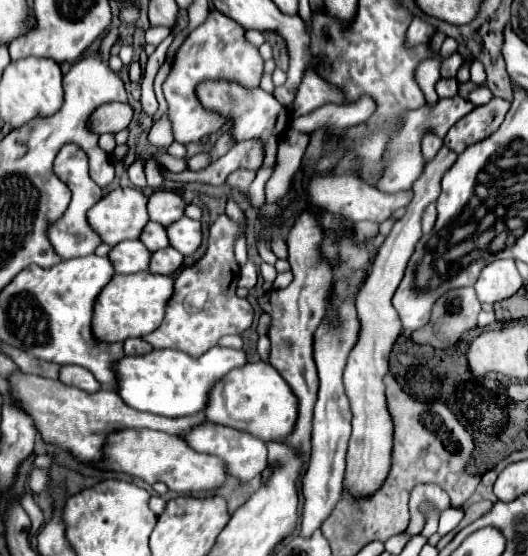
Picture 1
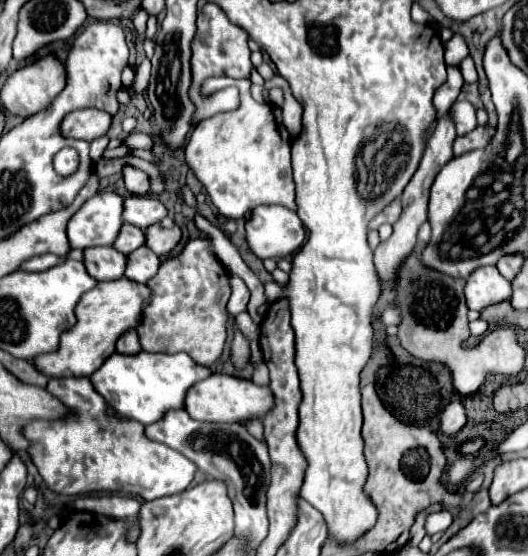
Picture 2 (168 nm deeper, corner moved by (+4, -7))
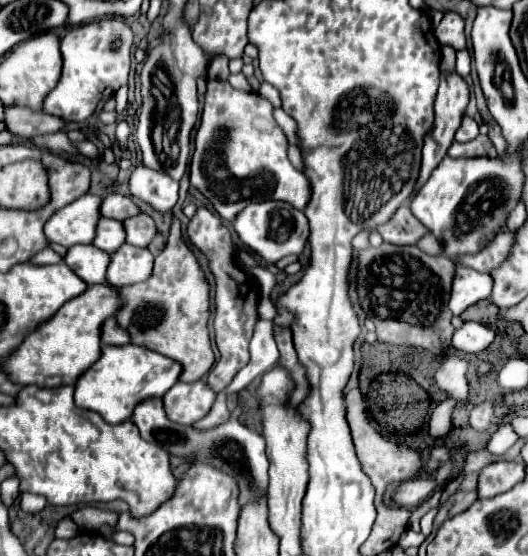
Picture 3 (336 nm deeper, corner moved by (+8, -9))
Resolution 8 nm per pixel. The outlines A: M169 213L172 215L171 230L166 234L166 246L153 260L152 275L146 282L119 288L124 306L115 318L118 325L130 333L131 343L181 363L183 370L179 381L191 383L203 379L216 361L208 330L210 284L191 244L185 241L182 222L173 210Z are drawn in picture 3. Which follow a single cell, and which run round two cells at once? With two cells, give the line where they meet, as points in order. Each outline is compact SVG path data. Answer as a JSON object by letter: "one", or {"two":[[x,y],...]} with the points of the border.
{"A":"one"}

